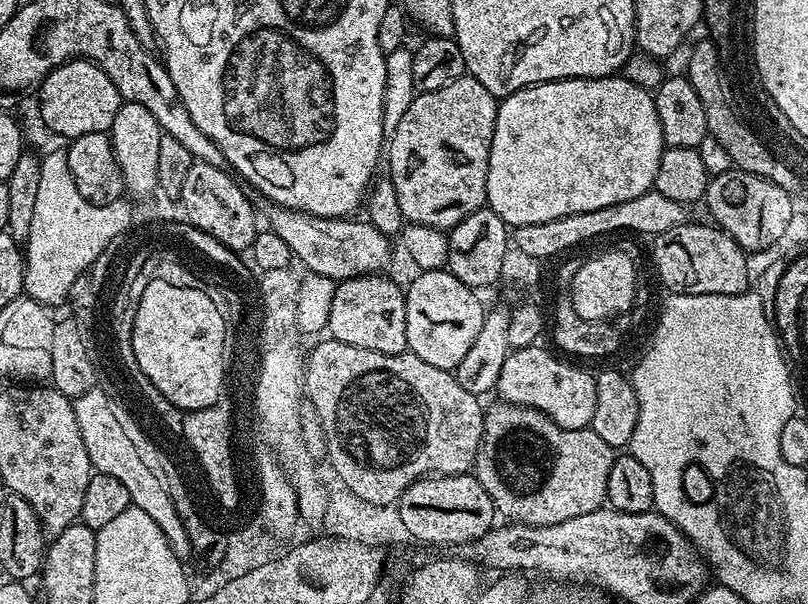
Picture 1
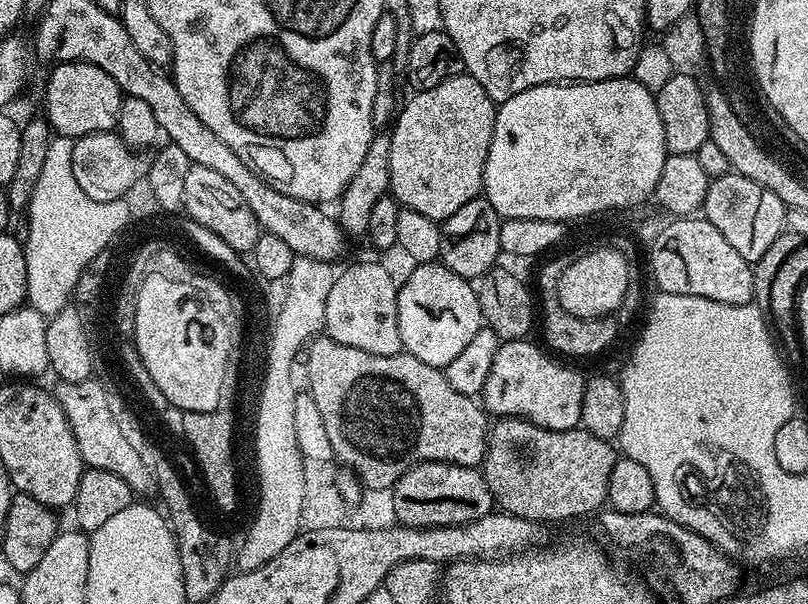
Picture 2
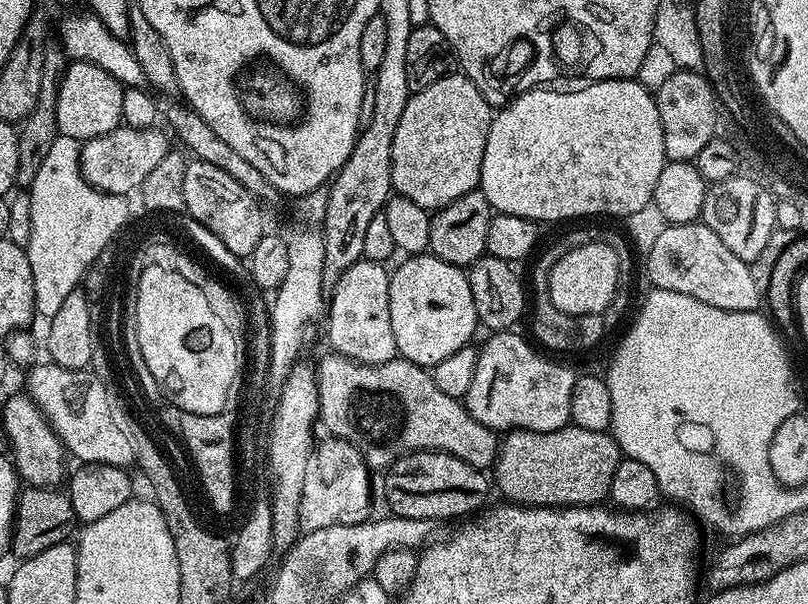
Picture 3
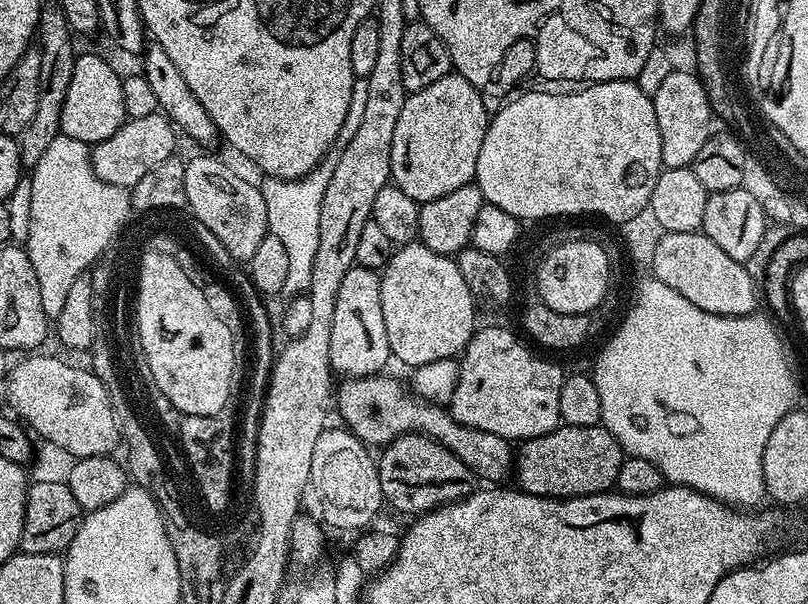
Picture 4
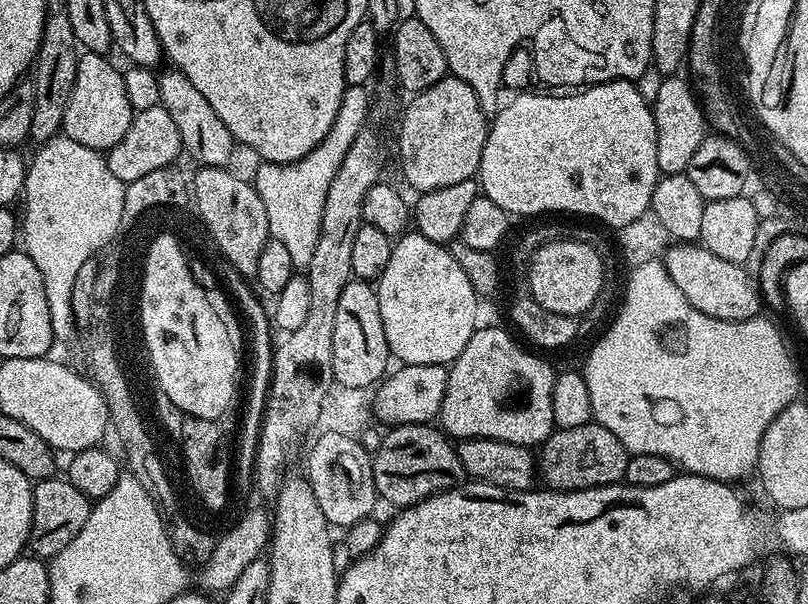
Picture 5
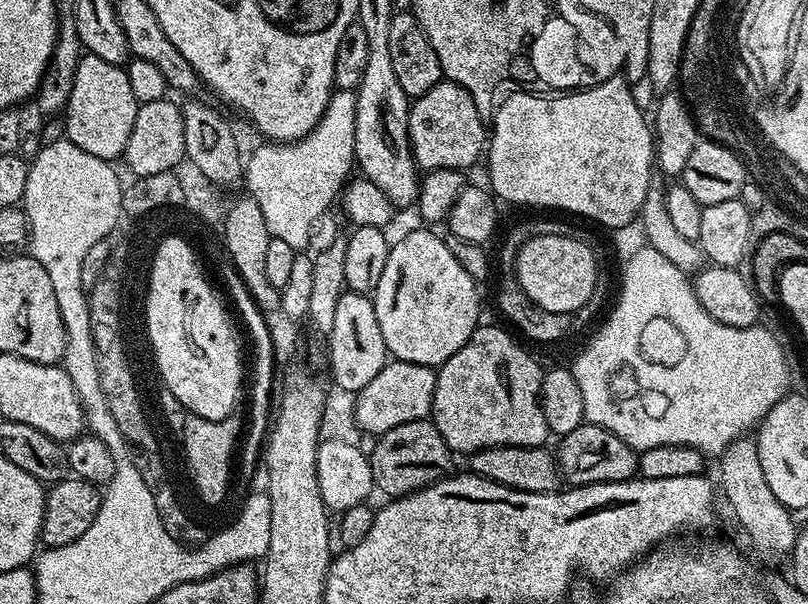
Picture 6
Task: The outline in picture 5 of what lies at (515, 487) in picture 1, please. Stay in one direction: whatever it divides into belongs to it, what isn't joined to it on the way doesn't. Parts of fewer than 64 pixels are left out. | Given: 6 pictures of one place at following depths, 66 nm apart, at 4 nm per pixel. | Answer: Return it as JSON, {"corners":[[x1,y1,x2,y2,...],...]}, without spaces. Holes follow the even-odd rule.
{"corners":[[589,422,582,426,570,426,569,428,556,428,552,435,539,445,538,448,538,476,545,480,549,489,558,492,577,492,583,488,597,488,607,484,619,484,624,480,626,466,628,465,629,452,606,430,601,424]]}

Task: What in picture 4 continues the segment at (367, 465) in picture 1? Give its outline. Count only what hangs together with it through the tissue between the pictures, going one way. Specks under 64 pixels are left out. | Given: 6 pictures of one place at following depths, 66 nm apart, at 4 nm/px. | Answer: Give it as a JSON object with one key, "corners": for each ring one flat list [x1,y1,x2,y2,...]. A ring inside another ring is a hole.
{"corners":[[389,374,354,376,343,381,344,385,334,392,335,407,340,407,340,416,349,432,367,446,383,446,407,432,419,432,446,446,467,468,484,482,504,482,514,472,513,441,498,434,486,434,470,426,462,426,452,417,447,407,432,404,416,395,407,383,395,380]]}

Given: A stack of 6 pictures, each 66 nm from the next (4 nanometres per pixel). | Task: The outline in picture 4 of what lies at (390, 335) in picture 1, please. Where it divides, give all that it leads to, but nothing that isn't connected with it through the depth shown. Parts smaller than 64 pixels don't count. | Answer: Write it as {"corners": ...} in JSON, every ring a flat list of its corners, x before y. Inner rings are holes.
{"corners":[[352,267,342,278,338,302,334,306,334,322,330,325,330,362,333,373,341,377,374,376,385,371,393,359,386,338,386,321,382,318,381,273,375,268]]}

